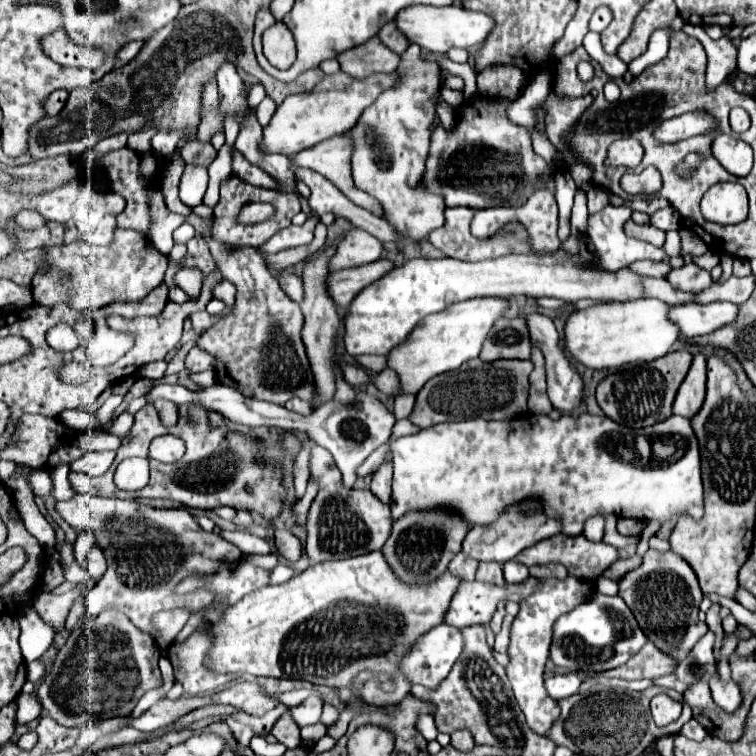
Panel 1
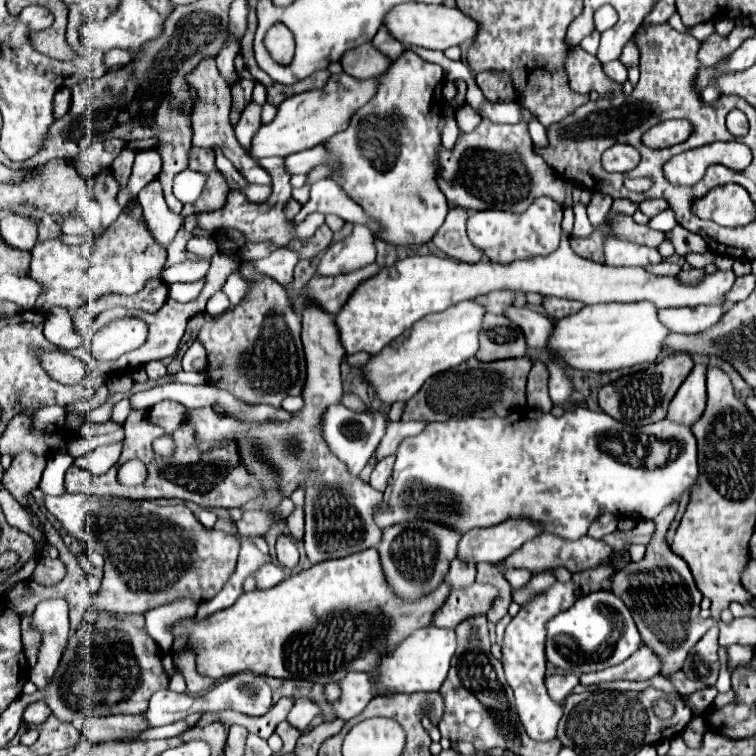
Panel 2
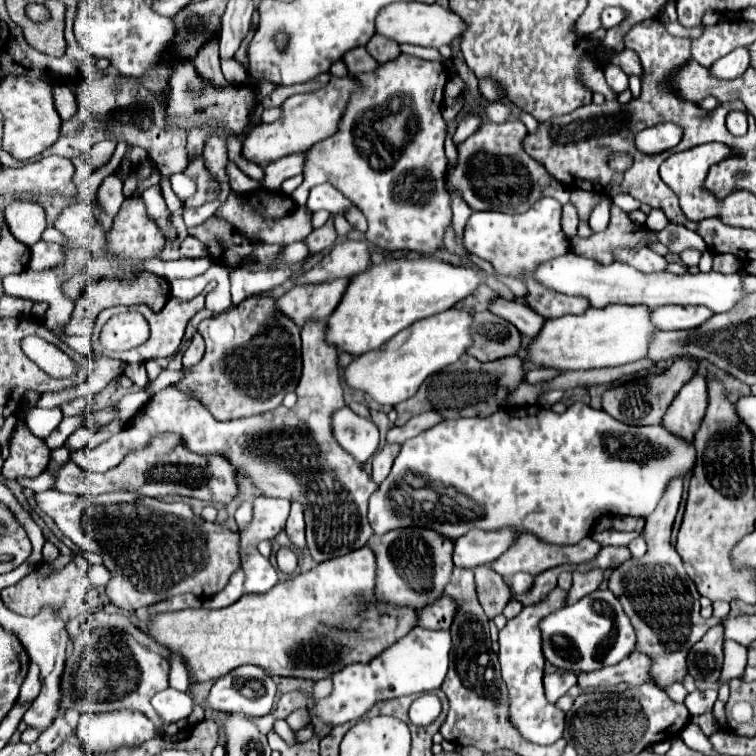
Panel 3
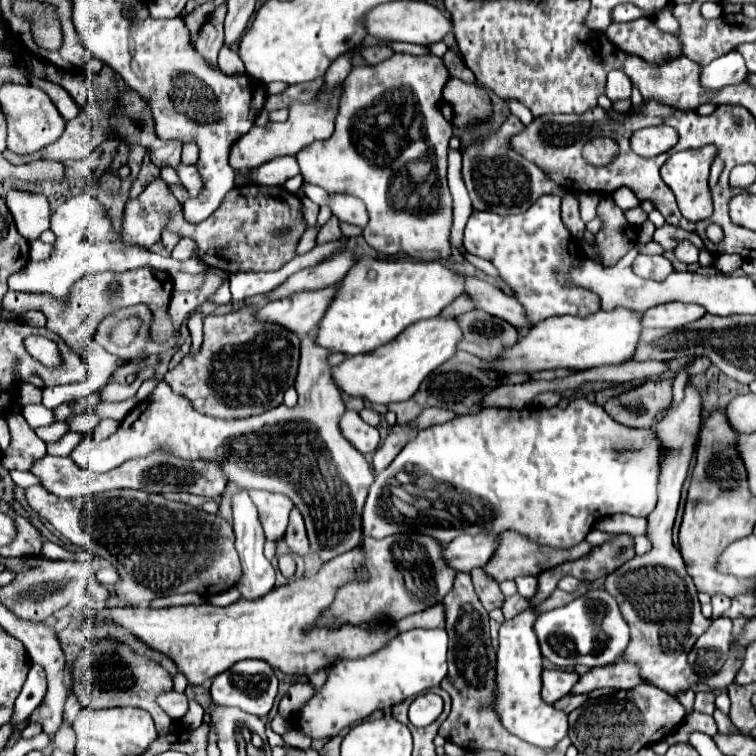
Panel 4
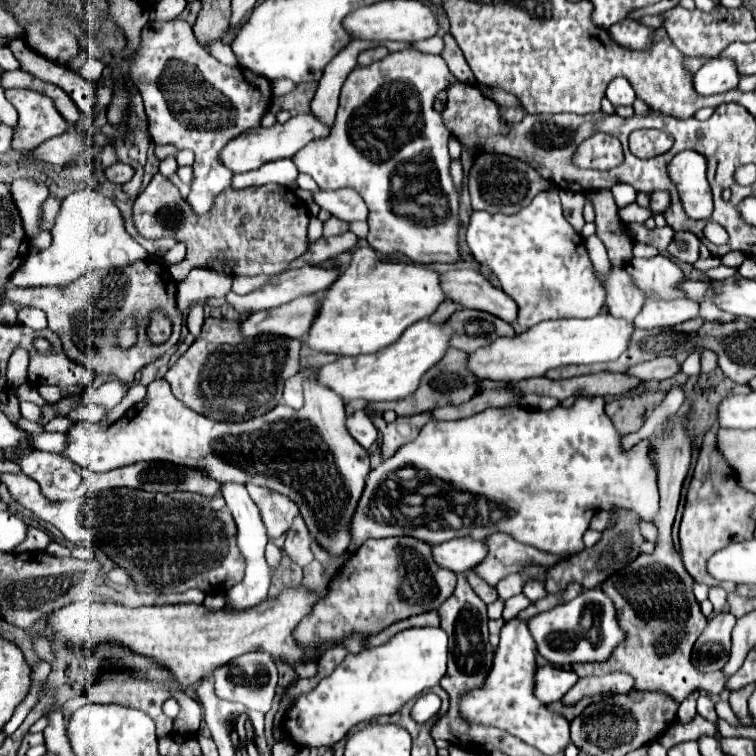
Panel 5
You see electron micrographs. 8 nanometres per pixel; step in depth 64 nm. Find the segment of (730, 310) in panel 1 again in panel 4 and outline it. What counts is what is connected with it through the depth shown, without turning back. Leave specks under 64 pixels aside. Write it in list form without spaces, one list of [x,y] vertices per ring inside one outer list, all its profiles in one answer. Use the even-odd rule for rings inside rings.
[[[666,302],[656,308],[648,308],[642,316],[644,328],[680,328],[686,326],[700,316],[704,316],[706,310],[696,304],[682,304],[682,302]]]

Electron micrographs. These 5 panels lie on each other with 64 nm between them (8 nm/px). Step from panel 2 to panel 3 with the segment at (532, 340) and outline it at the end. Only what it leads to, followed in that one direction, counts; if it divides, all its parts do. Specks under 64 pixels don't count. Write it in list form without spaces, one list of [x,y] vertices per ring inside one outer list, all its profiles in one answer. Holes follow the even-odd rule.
[[[496,296],[490,300],[490,312],[514,324],[528,338],[534,338],[544,324],[544,318],[534,314],[522,300],[506,300],[502,296]]]

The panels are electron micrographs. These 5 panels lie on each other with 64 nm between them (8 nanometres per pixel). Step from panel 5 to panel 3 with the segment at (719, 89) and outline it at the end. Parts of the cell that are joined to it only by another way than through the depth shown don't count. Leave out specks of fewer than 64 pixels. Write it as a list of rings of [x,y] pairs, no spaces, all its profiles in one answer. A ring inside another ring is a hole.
[[[736,48],[730,54],[718,58],[710,66],[710,74],[718,80],[734,80],[746,72],[750,66],[750,54],[746,48]]]

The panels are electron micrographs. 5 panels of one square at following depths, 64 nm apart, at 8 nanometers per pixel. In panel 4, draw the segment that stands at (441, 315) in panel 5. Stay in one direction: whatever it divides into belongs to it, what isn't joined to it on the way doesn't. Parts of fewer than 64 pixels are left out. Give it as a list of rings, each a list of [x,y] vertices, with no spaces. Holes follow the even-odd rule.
[[[463,294],[459,296],[457,299],[455,299],[451,304],[446,306],[440,315],[447,317],[456,317],[460,314],[475,309],[476,307],[474,306],[472,299],[468,295]]]

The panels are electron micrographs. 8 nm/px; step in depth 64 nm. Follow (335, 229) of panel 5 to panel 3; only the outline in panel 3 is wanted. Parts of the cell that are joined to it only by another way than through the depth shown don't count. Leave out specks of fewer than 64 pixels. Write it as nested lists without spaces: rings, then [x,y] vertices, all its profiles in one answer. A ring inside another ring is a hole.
[[[330,218],[322,228],[316,228],[316,230],[312,230],[310,236],[306,236],[306,244],[310,248],[310,254],[328,252],[334,246],[336,238],[338,238],[338,234],[334,230],[334,220]]]

